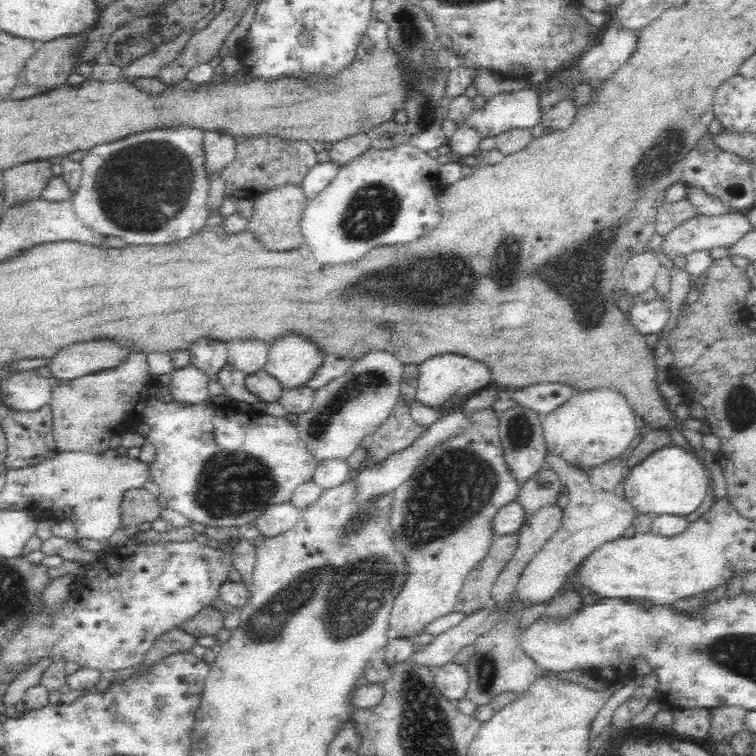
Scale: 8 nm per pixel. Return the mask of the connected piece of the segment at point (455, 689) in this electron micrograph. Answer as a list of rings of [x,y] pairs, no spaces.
[[[450,661],[431,668],[434,684],[442,696],[449,701],[461,701],[466,698],[469,688],[469,676],[464,664]]]

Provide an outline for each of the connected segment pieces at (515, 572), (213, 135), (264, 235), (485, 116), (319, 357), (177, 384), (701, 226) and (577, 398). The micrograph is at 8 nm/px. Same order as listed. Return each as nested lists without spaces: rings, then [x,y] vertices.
[[[554,501],[550,506],[542,506],[536,514],[532,514],[530,522],[520,528],[518,546],[512,558],[508,560],[496,585],[492,590],[492,600],[503,601],[514,592],[514,586],[520,579],[525,566],[544,547],[544,544],[560,530],[565,518],[565,510],[560,503]]]
[[[208,131],[203,134],[204,169],[209,178],[221,174],[235,160],[236,140],[218,131]]]
[[[286,185],[253,198],[253,213],[247,219],[246,230],[256,236],[256,240],[266,250],[292,250],[298,248],[304,238],[299,222],[308,200],[300,185]]]
[[[527,87],[518,92],[501,92],[493,96],[482,110],[474,110],[461,124],[476,127],[482,138],[494,137],[504,129],[530,129],[541,122],[542,113],[541,93]]]
[[[286,330],[278,335],[271,343],[264,370],[280,380],[284,388],[294,388],[306,385],[306,382],[322,368],[322,364],[332,359],[330,354],[322,350],[312,337],[296,331]]]
[[[188,364],[175,369],[169,383],[172,400],[178,404],[196,404],[208,398],[207,384],[209,378],[197,368]]]
[[[728,210],[725,213],[714,216],[694,215],[690,220],[686,220],[680,226],[672,229],[664,236],[661,249],[667,258],[672,253],[686,253],[700,249],[726,248],[730,243],[742,238],[752,228],[748,219],[748,211]]]
[[[608,387],[575,390],[572,397],[553,412],[543,416],[543,435],[550,454],[561,456],[570,464],[595,467],[624,452],[637,436],[634,411],[620,391]]]

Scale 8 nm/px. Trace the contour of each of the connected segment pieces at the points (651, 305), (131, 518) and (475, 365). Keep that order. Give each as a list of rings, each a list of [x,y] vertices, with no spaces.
[[[631,295],[627,317],[639,333],[659,333],[668,322],[670,308],[660,298],[646,302],[638,295]]]
[[[144,487],[126,491],[122,500],[121,514],[123,527],[139,526],[142,523],[154,522],[160,518],[162,504],[154,494]]]
[[[435,354],[418,365],[416,400],[434,408],[465,399],[480,389],[491,386],[490,369],[483,363],[461,354]]]

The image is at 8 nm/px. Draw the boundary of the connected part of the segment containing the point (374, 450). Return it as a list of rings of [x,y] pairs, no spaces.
[[[398,397],[386,420],[375,427],[374,433],[365,434],[358,446],[366,450],[366,459],[379,463],[391,454],[410,448],[422,434],[428,432],[428,428],[430,425],[414,422],[408,402]]]

